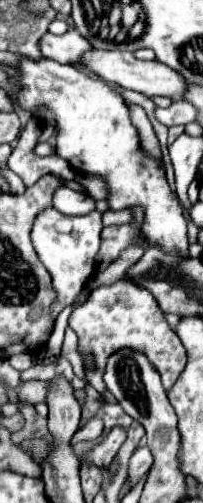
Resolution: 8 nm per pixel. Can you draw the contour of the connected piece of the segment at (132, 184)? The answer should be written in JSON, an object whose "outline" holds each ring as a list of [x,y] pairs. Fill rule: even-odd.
{"outline":[[[25,58],[19,64],[21,90],[17,102],[23,110],[43,110],[41,118],[53,118],[57,122],[57,154],[65,158],[77,172],[93,172],[109,184],[109,206],[118,211],[133,204],[145,210],[145,238],[157,242],[167,252],[187,254],[187,222],[183,208],[173,196],[165,172],[157,162],[147,158],[139,146],[137,130],[129,122],[129,110],[121,94],[109,88],[101,80],[91,80],[77,72],[71,64],[59,64],[49,58],[31,60]]]}

